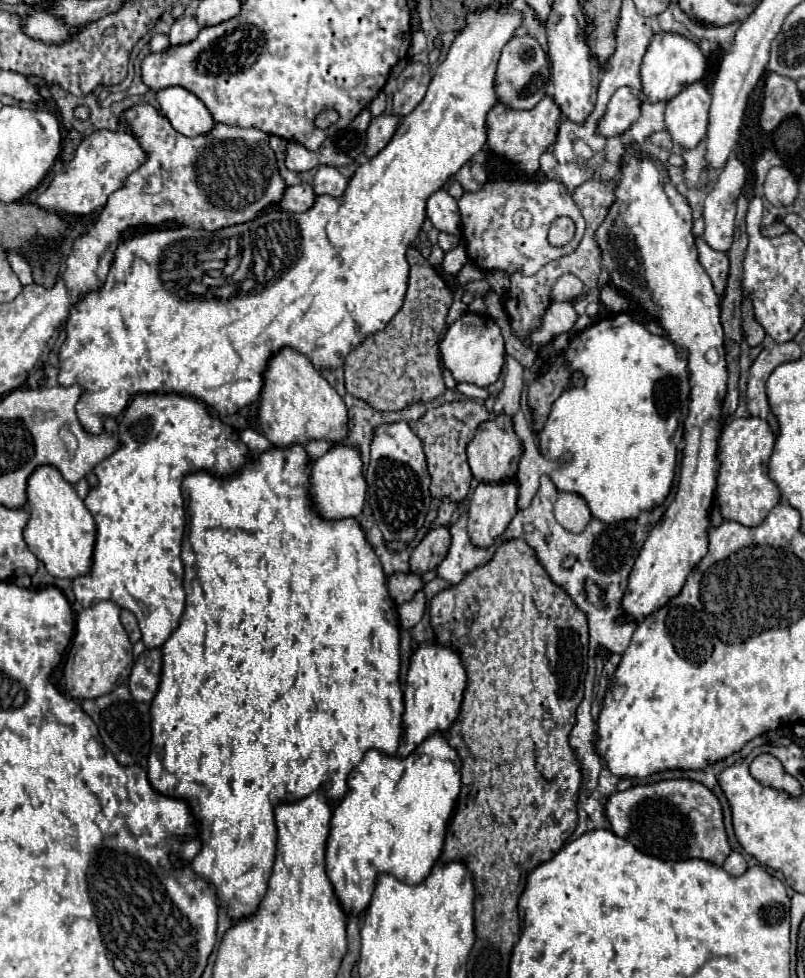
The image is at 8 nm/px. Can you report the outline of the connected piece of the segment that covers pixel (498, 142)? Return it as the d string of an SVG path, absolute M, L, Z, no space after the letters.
M544 97L534 109L530 111L514 111L496 103L486 119L486 133L488 133L488 149L500 157L506 157L516 165L522 175L534 175L540 169L540 155L546 153L558 135L558 119L560 107L554 103L552 97Z

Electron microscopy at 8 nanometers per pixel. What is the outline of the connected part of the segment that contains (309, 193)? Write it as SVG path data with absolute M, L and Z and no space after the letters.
M300 183L294 187L288 187L282 199L282 209L284 211L308 211L316 201L316 193L314 193L314 185L308 183Z

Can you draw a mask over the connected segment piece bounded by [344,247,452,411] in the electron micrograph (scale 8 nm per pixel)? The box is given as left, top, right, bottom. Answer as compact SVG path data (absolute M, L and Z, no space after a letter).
M414 247L408 249L410 285L402 309L392 317L384 331L366 337L344 361L346 391L366 401L376 411L398 411L414 401L430 401L446 391L442 363L438 359L438 339L444 331L452 291L436 269Z

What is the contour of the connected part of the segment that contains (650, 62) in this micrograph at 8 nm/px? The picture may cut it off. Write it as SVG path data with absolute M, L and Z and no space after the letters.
M656 33L642 61L642 97L648 103L660 103L660 101L666 103L682 89L686 89L690 83L700 81L704 77L704 71L706 71L706 57L702 55L696 43L676 33Z

